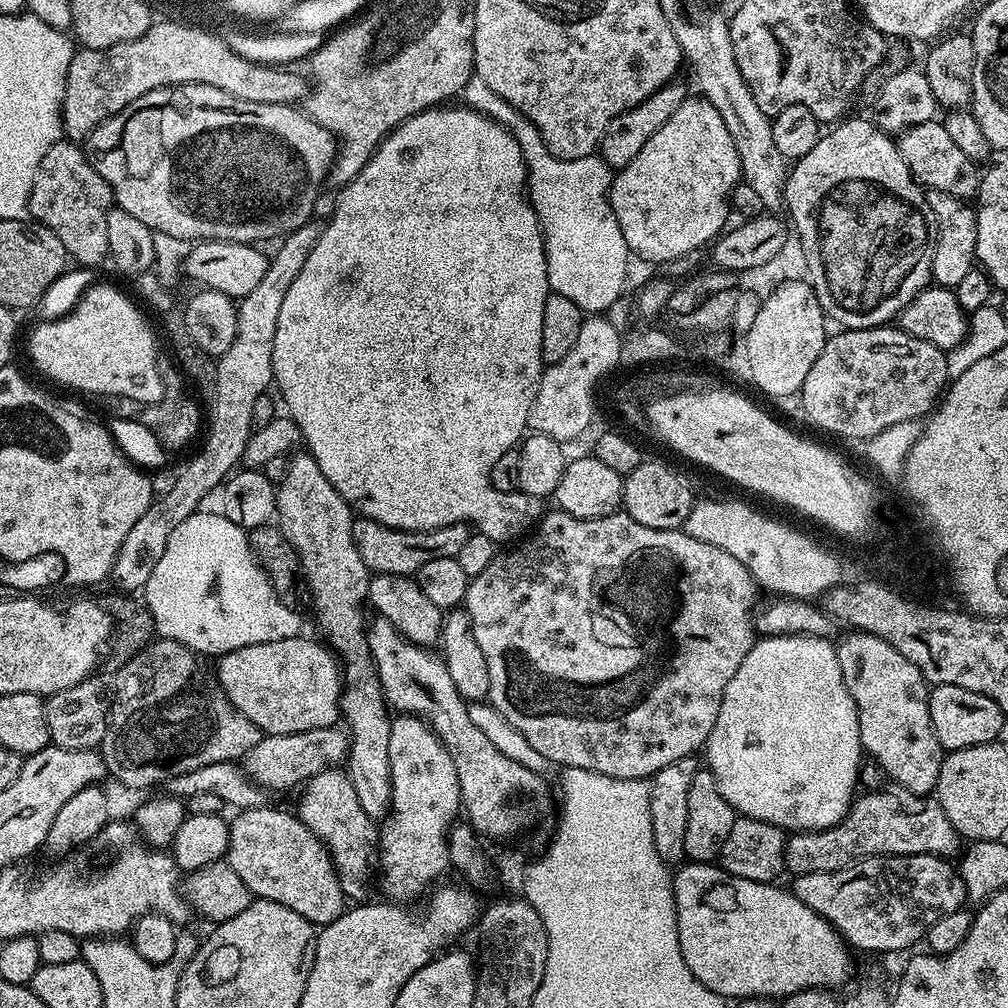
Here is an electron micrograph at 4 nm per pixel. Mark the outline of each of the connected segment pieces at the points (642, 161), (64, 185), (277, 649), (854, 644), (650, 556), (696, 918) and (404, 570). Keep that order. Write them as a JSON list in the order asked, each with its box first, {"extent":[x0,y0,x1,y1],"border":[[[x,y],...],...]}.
[{"extent":[608,98,741,266],"border":[[[689,98],[674,110],[670,122],[642,146],[634,162],[613,175],[608,200],[618,218],[618,226],[622,226],[622,238],[626,238],[629,253],[664,266],[669,260],[689,254],[690,250],[711,245],[724,232],[732,190],[741,180],[738,151],[721,115],[708,100]]]},{"extent":[28,138,113,266],"border":[[[61,138],[42,158],[42,166],[38,166],[38,174],[34,174],[34,186],[28,199],[28,215],[37,224],[45,224],[54,234],[58,234],[58,242],[68,252],[69,257],[77,265],[95,266],[100,259],[109,255],[108,239],[106,238],[106,214],[113,207],[112,191],[108,183],[90,166],[88,155],[79,143],[69,142]]]},{"extent":[214,634,342,736],"border":[[[301,634],[291,636],[290,638],[282,638],[278,642],[258,642],[254,646],[242,646],[238,650],[228,652],[215,661],[214,671],[216,681],[222,686],[222,690],[226,694],[226,698],[230,698],[230,702],[242,714],[246,714],[246,718],[250,718],[250,722],[254,722],[254,726],[260,729],[265,736],[277,736],[278,734],[302,734],[306,730],[318,730],[319,728],[331,728],[341,719],[340,714],[340,694],[342,691],[342,664],[335,652],[327,643],[321,642],[319,639],[307,640],[307,635]]]},{"extent":[835,630,946,796],"border":[[[852,630],[847,634],[849,636],[841,644],[837,643],[835,649],[846,690],[850,690],[850,698],[854,698],[854,706],[858,710],[861,749],[873,756],[871,759],[875,766],[887,779],[889,776],[896,783],[893,785],[914,796],[929,795],[938,782],[938,774],[946,755],[946,749],[938,742],[934,726],[930,722],[929,685],[918,666],[914,666],[910,658],[898,654],[898,650],[890,646],[890,642],[882,642],[882,638],[859,630]]]},{"extent":[462,510,758,781],"border":[[[548,510],[531,534],[497,551],[490,566],[469,579],[462,608],[472,623],[474,642],[482,650],[486,674],[490,674],[488,700],[497,714],[526,738],[530,747],[538,750],[552,766],[560,764],[561,769],[581,768],[598,776],[647,781],[662,766],[699,753],[699,748],[701,751],[707,745],[710,730],[718,722],[722,694],[738,666],[742,666],[742,658],[750,654],[758,639],[754,631],[756,591],[755,578],[734,554],[726,554],[726,550],[718,550],[710,542],[698,542],[698,538],[683,530],[654,530],[642,526],[642,522],[634,522],[623,510],[602,518],[574,518],[559,510]]]},{"extent":[670,862,853,1002],"border":[[[716,862],[707,864],[681,863],[671,877],[670,886],[674,890],[674,898],[676,899],[676,943],[680,945],[682,950],[684,966],[690,970],[690,974],[694,978],[698,978],[698,982],[702,986],[706,986],[708,992],[712,992],[716,997],[727,998],[729,1001],[732,999],[733,1002],[749,998],[783,998],[811,988],[836,990],[839,984],[845,983],[844,985],[847,985],[853,979],[851,956],[853,953],[850,951],[849,945],[845,944],[835,926],[826,922],[826,918],[814,914],[814,910],[810,910],[810,906],[806,906],[787,887],[776,888],[775,883],[763,884],[762,882],[750,882],[750,878],[738,878],[721,868]]]},{"extent":[352,518,470,577],"border":[[[363,518],[353,519],[352,533],[358,546],[358,554],[362,554],[362,562],[366,562],[369,573],[394,574],[395,576],[415,577],[426,562],[434,562],[434,558],[450,558],[462,550],[466,538],[470,535],[467,524],[451,524],[438,530],[425,532],[407,532],[390,526],[382,526],[373,520]]]}]

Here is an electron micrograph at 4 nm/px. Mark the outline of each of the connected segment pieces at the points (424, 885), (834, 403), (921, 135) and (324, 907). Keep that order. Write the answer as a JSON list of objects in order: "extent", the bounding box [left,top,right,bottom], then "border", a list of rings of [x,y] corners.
[{"extent":[378,714,462,902],"border":[[[400,714],[393,719],[390,778],[392,807],[378,832],[378,858],[382,868],[384,864],[385,897],[408,902],[404,900],[419,892],[427,893],[441,879],[439,876],[449,871],[448,830],[462,812],[454,758],[450,758],[448,748],[442,746],[428,722],[419,716]]]},{"extent":[798,326,950,442],"border":[[[896,326],[849,328],[837,333],[837,336],[832,334],[827,337],[821,354],[806,374],[806,380],[802,382],[798,393],[804,416],[814,427],[832,436],[867,442],[874,434],[882,434],[886,426],[920,420],[935,409],[950,380],[948,357],[941,348],[930,342],[922,342],[922,338],[914,338]]]},{"extent":[896,119,981,202],"border":[[[939,119],[910,126],[905,132],[899,133],[896,145],[906,166],[912,172],[912,177],[925,189],[933,188],[957,196],[959,200],[965,202],[971,201],[976,191],[980,189],[981,173],[977,165],[970,158],[966,158],[966,154],[962,154],[961,148],[950,139],[950,134],[946,134]]]},{"extent":[226,808,346,926],"border":[[[245,808],[231,817],[228,829],[230,830],[230,842],[226,863],[246,882],[246,886],[252,892],[253,897],[278,902],[278,906],[286,906],[286,910],[294,910],[294,914],[302,914],[314,926],[323,926],[334,922],[346,910],[346,897],[340,885],[340,875],[336,873],[336,867],[332,856],[317,836],[312,833],[300,821],[299,815],[283,812],[280,808]]]}]

